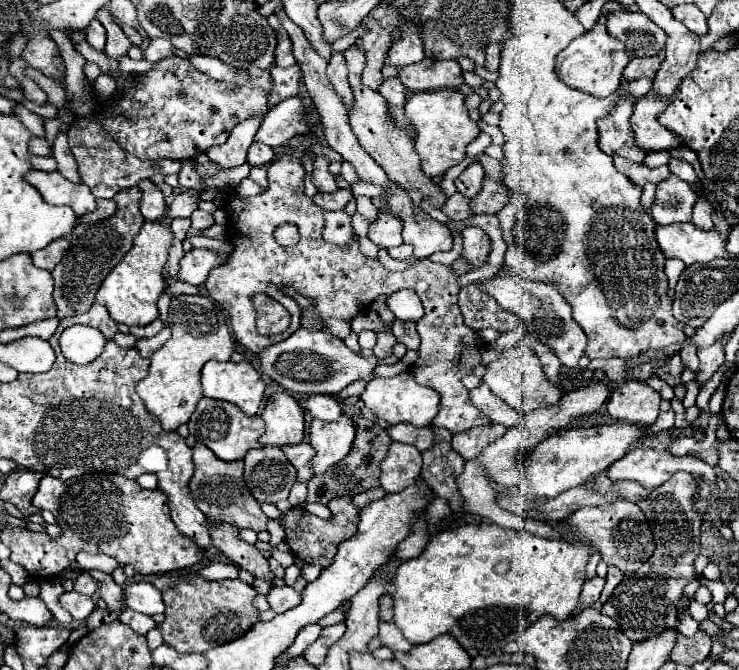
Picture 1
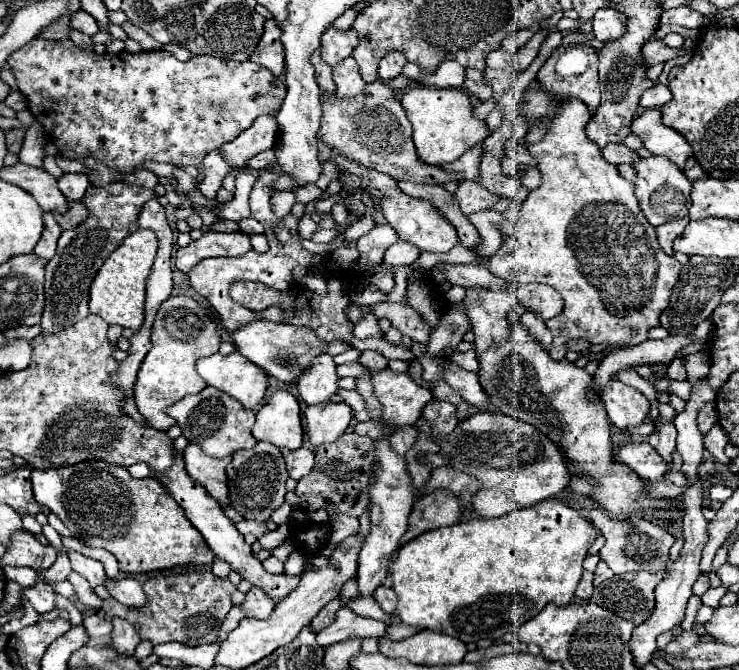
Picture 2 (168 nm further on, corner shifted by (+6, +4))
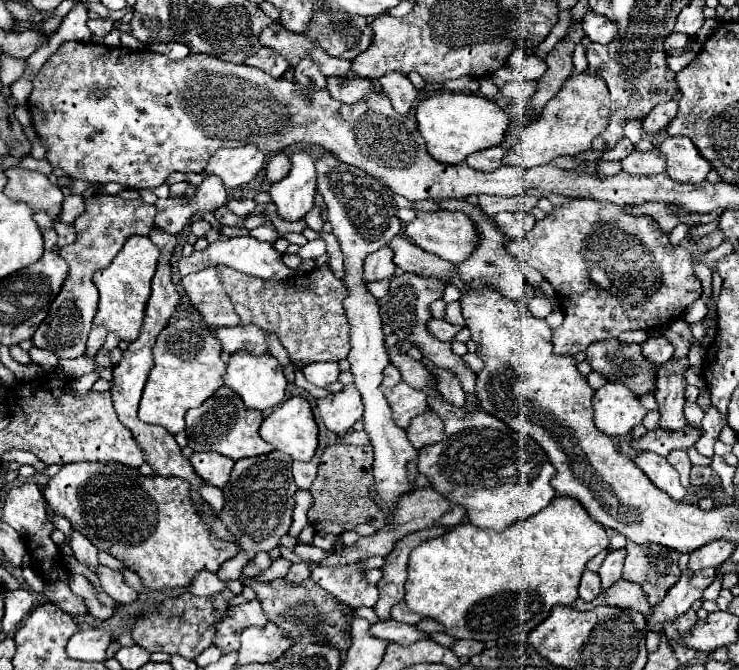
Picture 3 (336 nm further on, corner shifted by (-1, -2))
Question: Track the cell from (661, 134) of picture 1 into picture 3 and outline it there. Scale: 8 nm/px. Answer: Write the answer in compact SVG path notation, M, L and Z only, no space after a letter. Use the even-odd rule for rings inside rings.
M663 136L657 150L667 160L667 174L677 182L699 184L711 172L711 164L699 154L695 144L685 136Z

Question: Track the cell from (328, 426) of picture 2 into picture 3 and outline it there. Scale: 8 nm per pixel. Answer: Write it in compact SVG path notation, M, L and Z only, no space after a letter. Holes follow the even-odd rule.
M345 386L343 392L317 400L317 410L327 430L345 434L363 416L363 402L355 386Z

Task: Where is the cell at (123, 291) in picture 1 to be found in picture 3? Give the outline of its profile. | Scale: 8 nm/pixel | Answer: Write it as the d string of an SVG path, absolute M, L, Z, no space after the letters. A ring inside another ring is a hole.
M131 236L119 256L115 260L99 270L93 278L97 290L99 290L99 310L95 314L95 324L103 324L109 328L109 332L115 332L121 340L135 340L139 336L139 328L143 324L145 316L145 304L151 294L151 278L157 268L159 248L151 244L149 236Z

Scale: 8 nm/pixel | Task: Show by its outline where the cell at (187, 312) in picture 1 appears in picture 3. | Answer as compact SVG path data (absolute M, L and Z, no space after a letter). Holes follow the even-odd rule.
M181 318L161 330L153 346L155 366L149 372L143 398L139 404L139 420L163 426L177 434L185 430L185 410L201 406L223 386L225 362L221 360L221 344L213 336L213 328L203 322Z

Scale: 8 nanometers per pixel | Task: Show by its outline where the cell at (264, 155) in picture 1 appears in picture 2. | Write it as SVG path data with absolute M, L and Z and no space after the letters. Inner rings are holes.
M274 150L260 152L256 158L252 158L252 160L248 162L248 168L252 168L252 170L268 170L268 168L274 168L274 166L276 166Z

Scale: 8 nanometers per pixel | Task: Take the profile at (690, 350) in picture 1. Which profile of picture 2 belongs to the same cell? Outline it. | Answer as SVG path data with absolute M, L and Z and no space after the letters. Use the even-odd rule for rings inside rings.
M674 358L674 362L670 364L670 368L668 368L666 374L668 374L670 380L686 380L686 370L684 370L682 358Z

